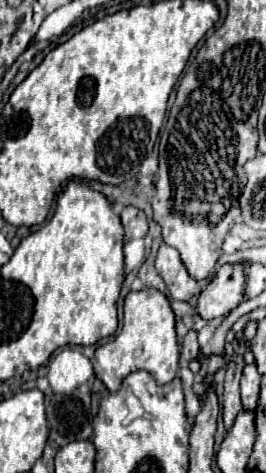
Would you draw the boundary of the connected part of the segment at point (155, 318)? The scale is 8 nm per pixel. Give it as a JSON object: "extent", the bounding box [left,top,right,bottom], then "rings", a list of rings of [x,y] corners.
{"extent":[93,288,179,390],"rings":[[[143,288],[139,292],[129,292],[125,296],[123,328],[111,340],[101,344],[93,356],[95,376],[107,386],[107,390],[117,390],[125,374],[147,370],[161,384],[171,382],[179,370],[179,344],[175,336],[175,314],[169,300],[157,288]]]}

